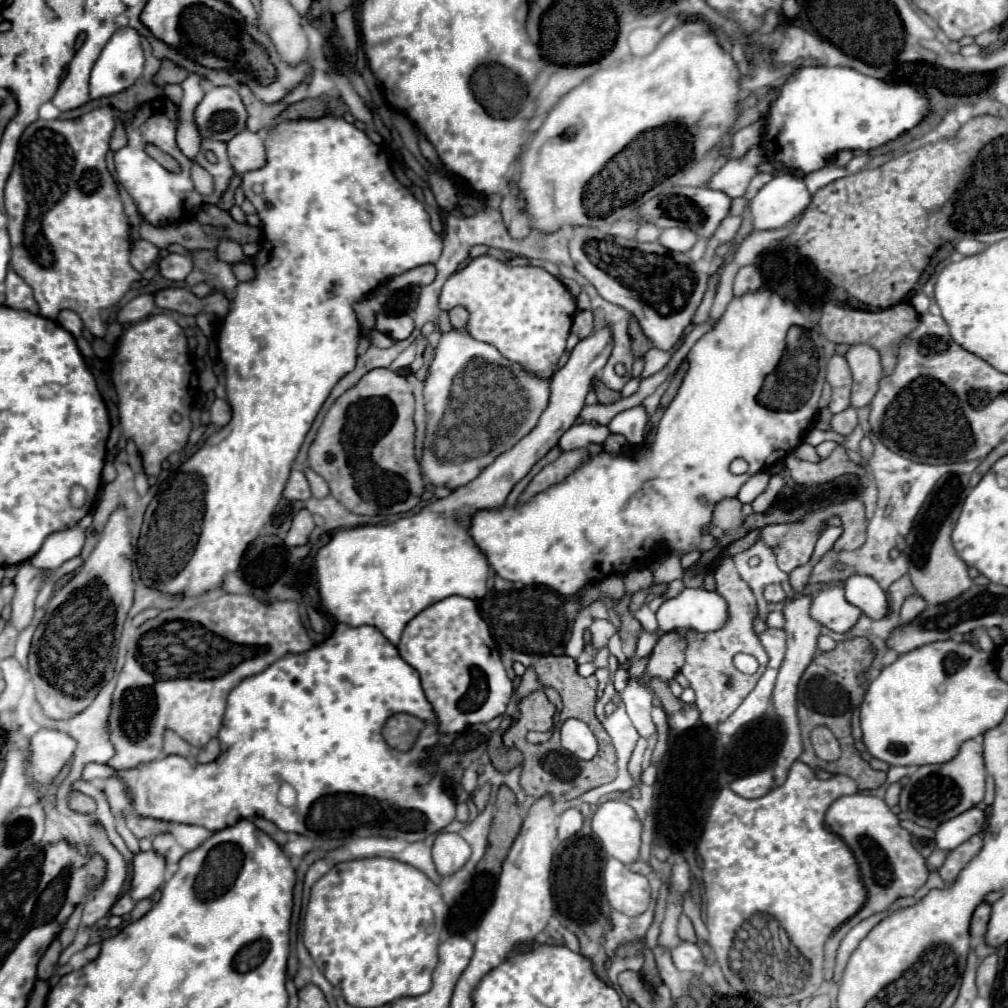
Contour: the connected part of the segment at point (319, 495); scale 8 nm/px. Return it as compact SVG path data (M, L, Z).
M306 469L304 473L306 473L306 479L308 479L310 487L312 487L312 495L314 495L316 499L324 499L324 497L330 493L328 483L326 483L318 473L314 473L312 469Z

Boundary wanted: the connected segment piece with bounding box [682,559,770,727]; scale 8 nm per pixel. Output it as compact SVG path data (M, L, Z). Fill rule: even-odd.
M724 559L716 567L716 591L730 603L730 619L728 619L726 627L722 627L714 633L684 635L684 639L688 641L688 649L686 649L686 665L682 667L682 673L690 681L692 689L696 691L696 707L700 709L700 719L708 727L716 727L716 723L722 723L738 709L738 705L756 687L756 681L762 677L762 673L766 671L766 665L770 661L768 653L764 651L764 647L754 631L754 619L758 615L756 597L754 597L752 589L748 587L748 583L738 575L732 559ZM736 653L754 655L760 663L760 669L754 675L740 673L732 663L732 657Z

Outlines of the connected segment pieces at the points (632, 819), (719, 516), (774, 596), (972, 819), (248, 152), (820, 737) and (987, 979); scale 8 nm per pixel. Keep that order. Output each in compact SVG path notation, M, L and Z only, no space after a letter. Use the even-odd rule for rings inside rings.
M616 799L600 805L592 819L592 831L610 857L628 865L638 861L642 823L626 801Z
M724 499L714 509L714 527L720 531L736 531L744 523L742 503L738 499Z
M780 585L766 587L764 589L764 597L766 597L768 603L782 603L782 601L786 601L786 593L784 593L784 589Z
M972 807L940 823L936 829L936 843L940 849L954 849L966 839L970 839L970 835L980 833L982 825L984 825L984 813L978 807Z
M248 129L240 131L234 139L228 141L228 159L238 175L264 167L266 151L262 137Z
M816 727L810 735L816 755L824 761L836 761L840 757L840 745L828 727Z
M998 955L984 957L976 973L976 987L978 987L980 997L990 997L990 991L996 979L996 971L998 971Z

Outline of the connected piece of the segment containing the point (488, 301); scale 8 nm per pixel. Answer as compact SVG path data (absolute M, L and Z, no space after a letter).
M488 255L476 257L464 269L452 273L442 287L440 309L452 309L456 305L462 305L468 309L470 313L468 331L474 339L494 345L502 353L502 357L506 357L512 363L518 363L528 375L534 375L540 379L550 379L554 375L554 371L558 369L558 359L562 357L566 339L570 335L576 301L572 299L568 289L546 269L532 267L532 265L512 267Z

